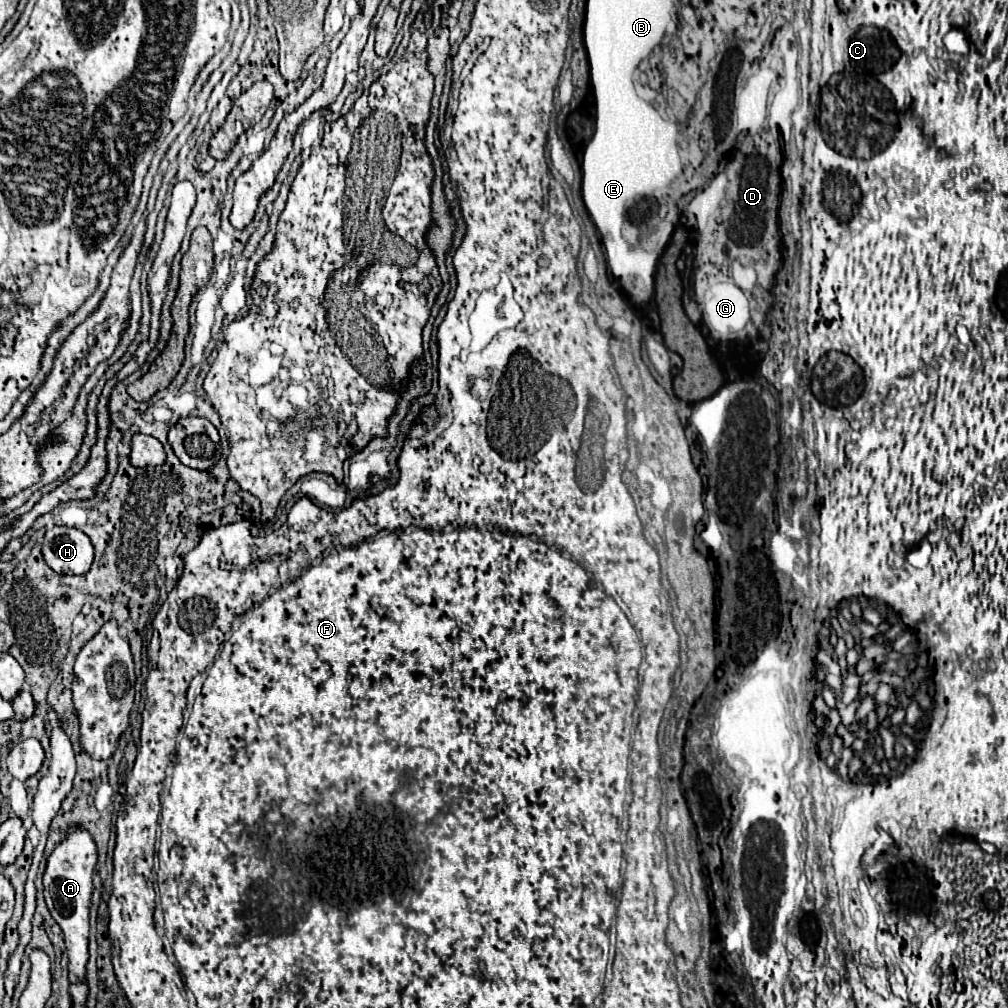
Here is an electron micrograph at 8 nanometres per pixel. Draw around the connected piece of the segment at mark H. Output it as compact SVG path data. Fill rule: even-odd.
M53 527L43 537L43 557L61 575L83 575L93 563L91 539L75 527Z

